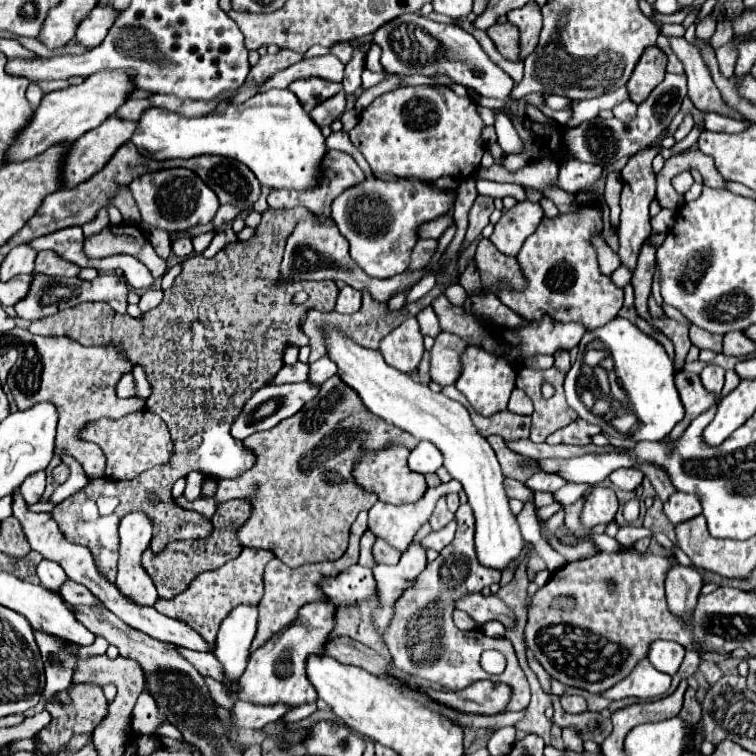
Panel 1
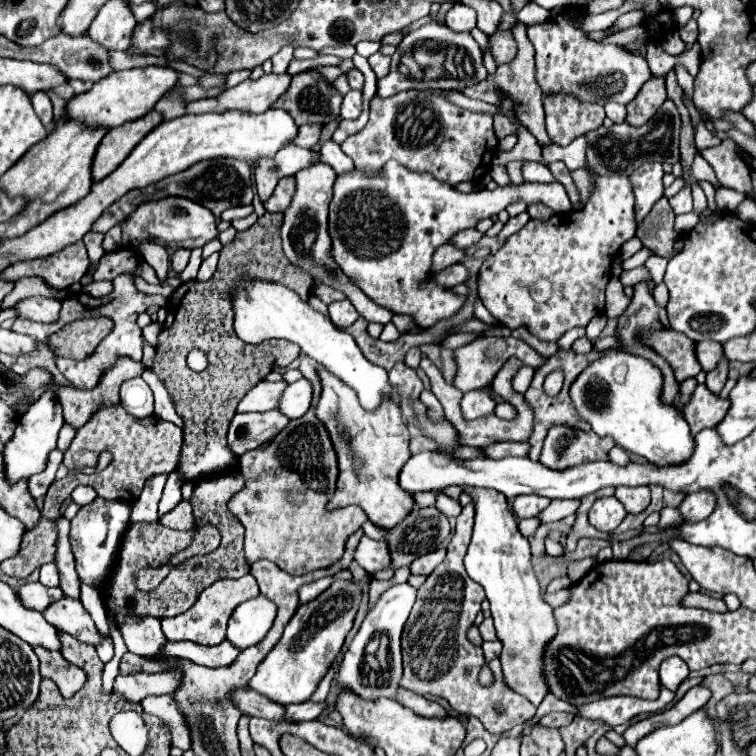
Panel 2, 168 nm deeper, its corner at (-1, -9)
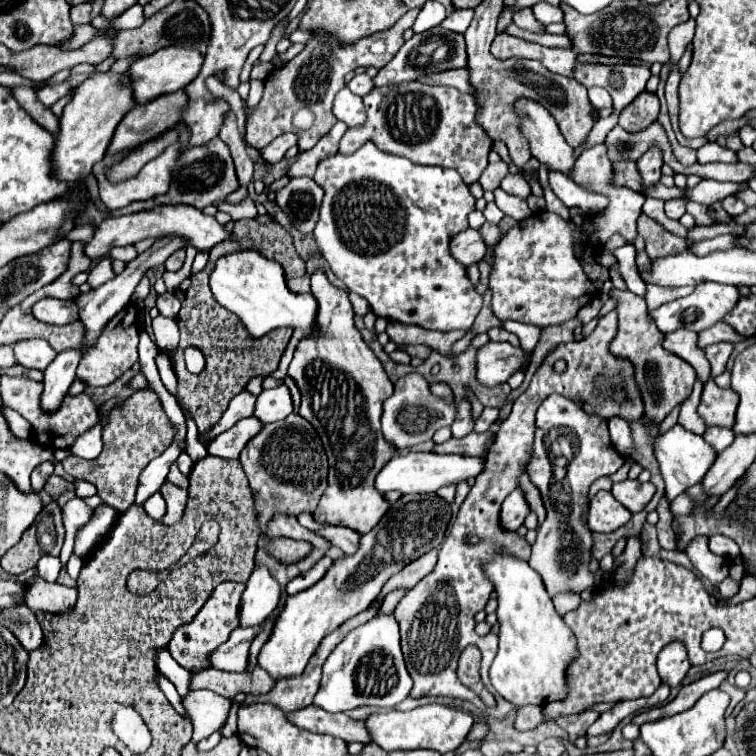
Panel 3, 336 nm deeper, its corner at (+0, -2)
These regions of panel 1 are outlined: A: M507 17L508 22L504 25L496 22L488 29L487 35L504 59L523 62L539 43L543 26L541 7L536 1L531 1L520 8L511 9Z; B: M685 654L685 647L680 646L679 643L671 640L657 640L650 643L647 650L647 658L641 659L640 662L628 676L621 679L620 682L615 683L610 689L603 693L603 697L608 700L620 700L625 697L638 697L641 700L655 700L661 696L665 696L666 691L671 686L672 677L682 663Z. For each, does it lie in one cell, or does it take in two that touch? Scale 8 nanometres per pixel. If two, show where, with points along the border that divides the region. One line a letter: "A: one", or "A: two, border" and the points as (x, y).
A: two, border (508, 22), (511, 22), (519, 30), (519, 57), (522, 60)
B: two, border (647, 658), (657, 670), (670, 675)

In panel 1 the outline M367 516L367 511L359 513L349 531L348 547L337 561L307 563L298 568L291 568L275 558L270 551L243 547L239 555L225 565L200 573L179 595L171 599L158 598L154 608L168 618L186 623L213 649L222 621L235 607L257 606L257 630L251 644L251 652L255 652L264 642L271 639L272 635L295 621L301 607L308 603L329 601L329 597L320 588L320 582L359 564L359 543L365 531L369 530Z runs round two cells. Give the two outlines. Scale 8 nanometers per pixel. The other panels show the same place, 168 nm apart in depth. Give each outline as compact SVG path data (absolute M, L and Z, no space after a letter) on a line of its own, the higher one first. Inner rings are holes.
M367 511L359 513L349 531L348 547L344 555L342 555L340 559L337 559L337 561L307 563L298 568L291 568L284 565L278 558L270 560L270 563L266 565L263 573L264 591L263 597L257 605L257 630L253 644L251 644L251 652L258 650L258 647L264 645L264 642L268 641L268 639L271 639L272 635L278 633L278 631L292 623L292 621L295 621L301 607L304 605L329 601L329 597L325 595L322 588L320 588L320 582L332 576L340 575L340 572L346 571L347 568L359 564L359 543L362 536L365 535L365 531L369 530L367 526L367 516Z
M243 547L237 557L218 569L200 573L190 582L186 590L171 599L158 598L154 608L168 618L180 620L202 636L206 644L213 649L219 627L225 617L238 605L257 606L263 597L263 573L266 565L275 556L272 552L255 547Z

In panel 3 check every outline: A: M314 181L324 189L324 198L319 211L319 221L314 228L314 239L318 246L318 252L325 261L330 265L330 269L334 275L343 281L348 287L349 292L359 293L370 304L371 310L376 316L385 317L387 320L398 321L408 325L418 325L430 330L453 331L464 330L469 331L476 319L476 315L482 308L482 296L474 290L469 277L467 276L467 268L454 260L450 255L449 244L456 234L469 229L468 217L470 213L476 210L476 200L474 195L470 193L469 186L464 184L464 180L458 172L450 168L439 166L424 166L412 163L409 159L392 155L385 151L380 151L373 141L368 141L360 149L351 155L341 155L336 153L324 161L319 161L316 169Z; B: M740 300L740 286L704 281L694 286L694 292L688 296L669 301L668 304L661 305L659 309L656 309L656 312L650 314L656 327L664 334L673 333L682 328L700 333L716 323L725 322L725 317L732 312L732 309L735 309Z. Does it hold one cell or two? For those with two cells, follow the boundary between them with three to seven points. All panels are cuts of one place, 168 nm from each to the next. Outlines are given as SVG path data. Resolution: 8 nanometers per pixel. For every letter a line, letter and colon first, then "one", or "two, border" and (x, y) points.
A: one
B: one

